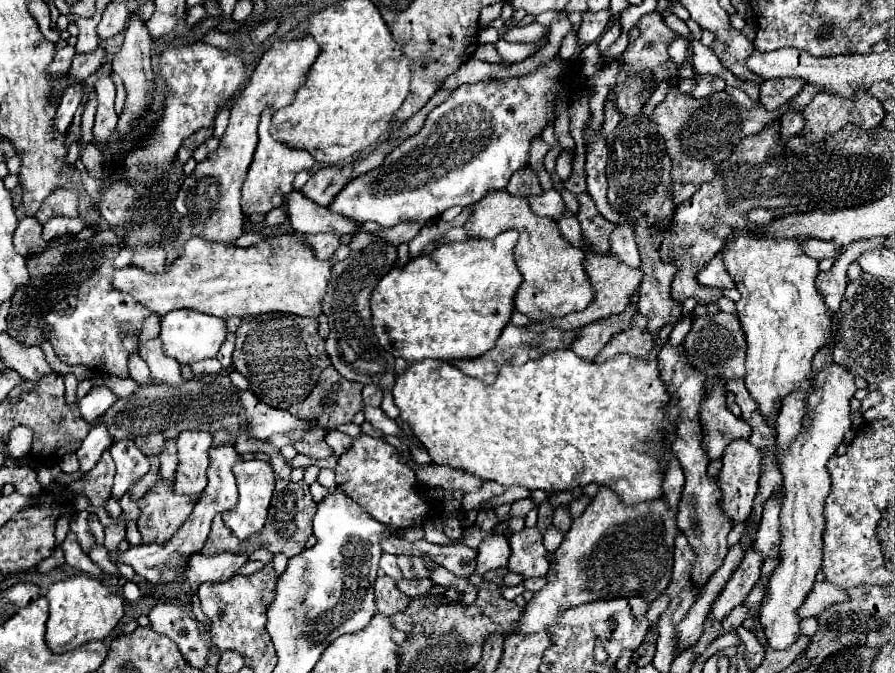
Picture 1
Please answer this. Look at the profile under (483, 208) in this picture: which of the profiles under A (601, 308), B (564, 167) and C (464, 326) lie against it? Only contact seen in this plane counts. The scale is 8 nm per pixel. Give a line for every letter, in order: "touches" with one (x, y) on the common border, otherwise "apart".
A: touches (592, 287)
B: apart
C: touches (513, 254)

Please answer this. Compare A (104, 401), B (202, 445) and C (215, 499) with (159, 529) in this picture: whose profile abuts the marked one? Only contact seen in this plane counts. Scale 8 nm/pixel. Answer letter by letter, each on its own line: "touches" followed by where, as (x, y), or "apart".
A: apart
B: touches (181, 494)
C: touches (175, 533)

